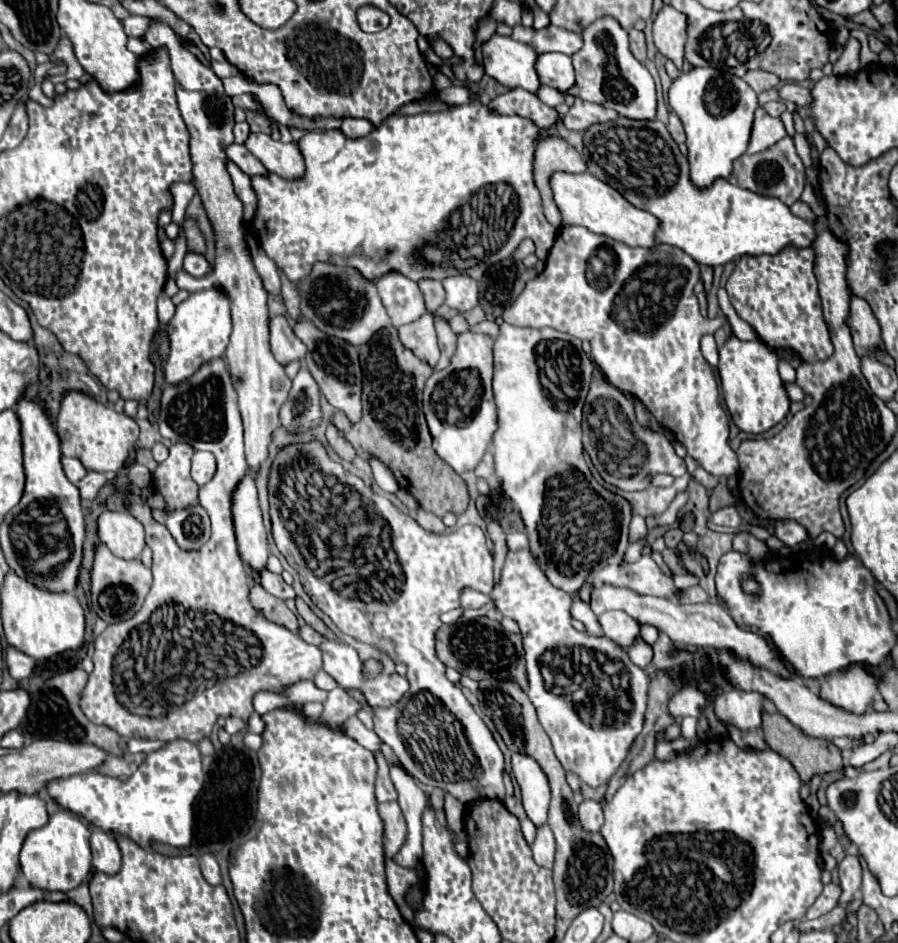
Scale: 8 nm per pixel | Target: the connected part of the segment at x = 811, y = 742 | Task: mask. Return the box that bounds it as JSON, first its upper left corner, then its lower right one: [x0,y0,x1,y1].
[762,712,844,784]

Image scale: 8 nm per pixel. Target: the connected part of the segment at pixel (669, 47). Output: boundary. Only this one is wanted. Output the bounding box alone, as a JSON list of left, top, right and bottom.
[654,6,686,66]

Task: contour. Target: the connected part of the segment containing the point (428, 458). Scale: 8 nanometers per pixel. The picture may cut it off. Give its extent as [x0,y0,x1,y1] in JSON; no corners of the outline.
[344,326,468,518]

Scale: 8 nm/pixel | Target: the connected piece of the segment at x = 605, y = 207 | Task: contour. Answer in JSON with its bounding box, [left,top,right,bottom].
[550,172,660,248]

